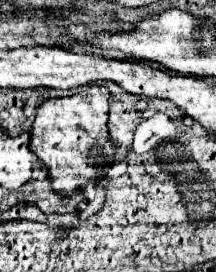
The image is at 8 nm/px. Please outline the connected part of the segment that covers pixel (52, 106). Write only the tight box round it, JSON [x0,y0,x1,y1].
[31,85,115,195]

